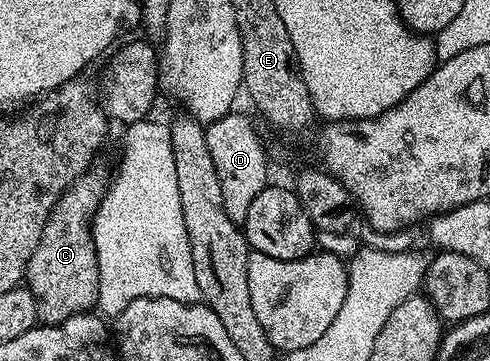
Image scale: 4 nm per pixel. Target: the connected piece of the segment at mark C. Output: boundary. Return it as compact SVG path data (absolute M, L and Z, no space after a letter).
M95 171L82 174L58 199L43 227L43 235L25 268L24 284L35 295L37 320L43 325L58 325L76 313L90 312L97 304L99 263L91 222L105 197L107 177Z

